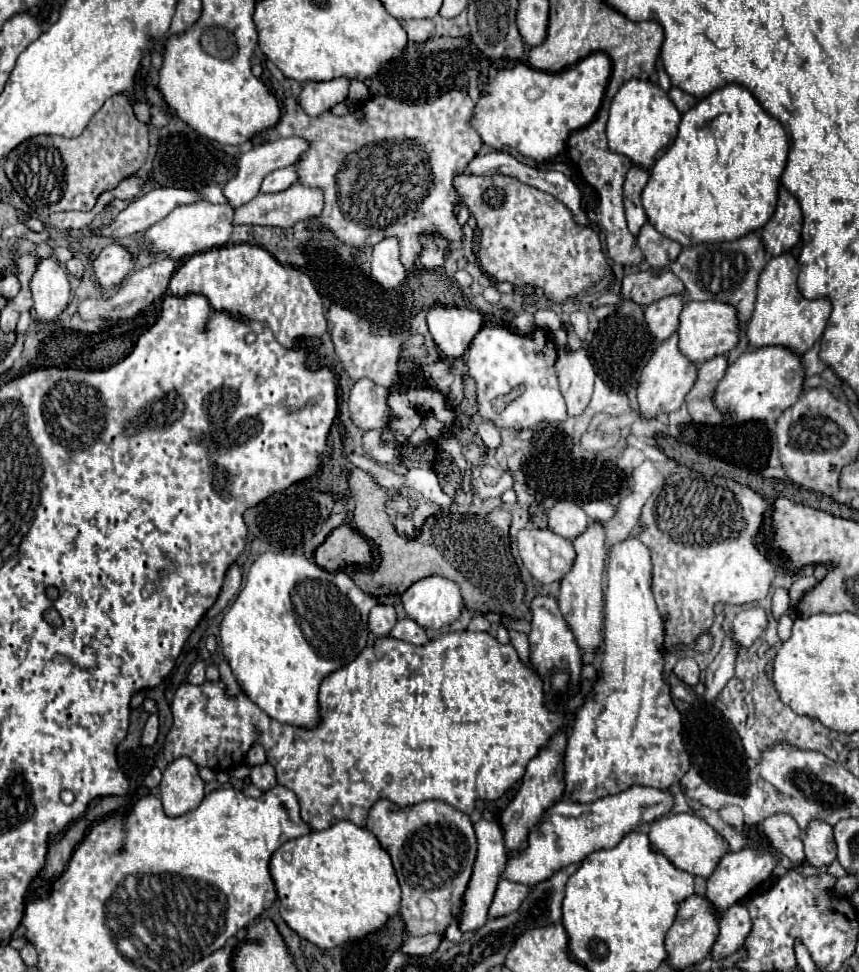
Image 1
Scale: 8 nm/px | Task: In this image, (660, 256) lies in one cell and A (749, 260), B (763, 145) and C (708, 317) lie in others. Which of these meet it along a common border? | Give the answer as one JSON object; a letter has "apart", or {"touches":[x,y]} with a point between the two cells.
{"A":{"touches":[675,259]},"B":{"touches":[664,235]},"C":"apart"}

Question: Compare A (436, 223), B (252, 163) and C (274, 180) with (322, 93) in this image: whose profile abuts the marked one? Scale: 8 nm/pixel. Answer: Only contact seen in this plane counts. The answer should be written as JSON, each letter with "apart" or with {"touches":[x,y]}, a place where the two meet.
{"A":{"touches":[307,113]},"B":"apart","C":"apart"}

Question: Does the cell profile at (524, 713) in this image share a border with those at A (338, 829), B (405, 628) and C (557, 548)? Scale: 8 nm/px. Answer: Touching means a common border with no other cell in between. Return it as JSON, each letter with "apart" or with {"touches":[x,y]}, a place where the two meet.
{"A":{"touches":[337,821]},"B":{"touches":[407,641]},"C":"apart"}

